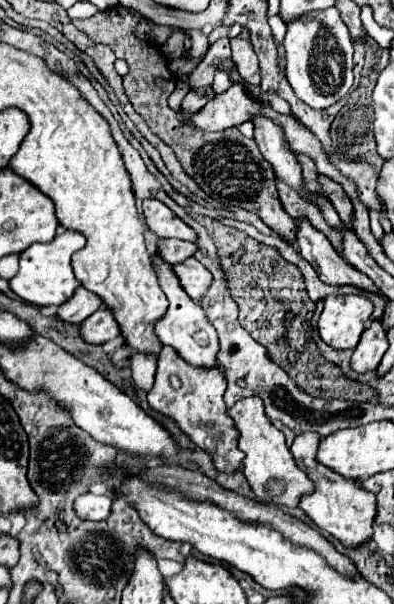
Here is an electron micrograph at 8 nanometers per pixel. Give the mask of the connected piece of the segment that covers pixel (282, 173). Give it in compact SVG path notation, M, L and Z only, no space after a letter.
M264 116L252 118L256 130L254 140L262 152L262 156L272 164L276 178L288 182L288 186L300 186L304 178L300 178L300 164L296 162L296 154L288 148L284 140L282 128Z

